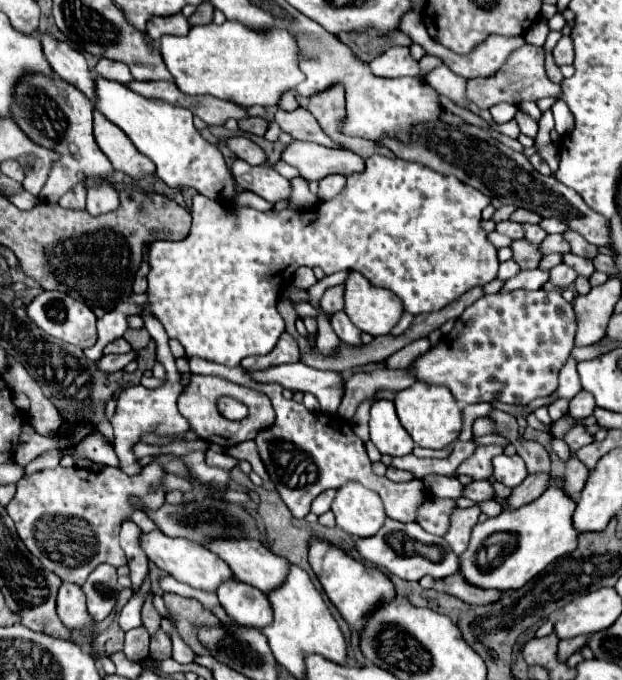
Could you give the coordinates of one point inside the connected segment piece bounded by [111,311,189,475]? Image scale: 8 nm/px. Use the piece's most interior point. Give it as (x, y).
(139, 410)

